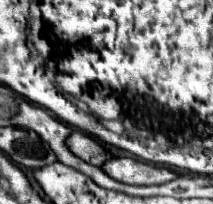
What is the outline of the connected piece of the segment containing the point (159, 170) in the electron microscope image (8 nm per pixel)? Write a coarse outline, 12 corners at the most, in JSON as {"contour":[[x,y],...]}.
{"contour":[[120,156],[102,164],[122,184],[152,186],[176,174],[136,158]]}

